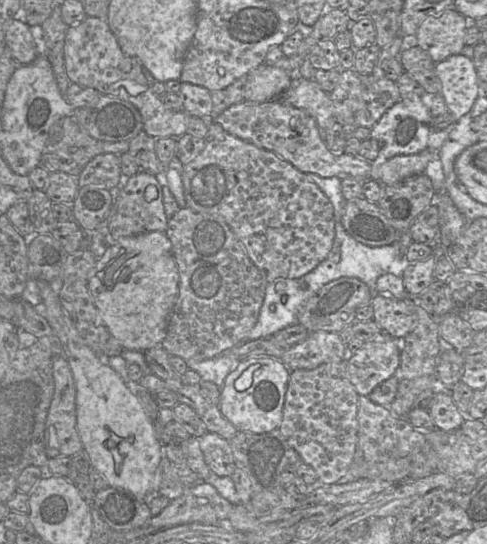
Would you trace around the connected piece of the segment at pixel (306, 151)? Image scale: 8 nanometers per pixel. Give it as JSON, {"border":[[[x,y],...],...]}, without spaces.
{"border":[[[281,96],[264,103],[243,101],[226,109],[212,121],[228,134],[273,152],[304,174],[314,173],[320,177],[337,177],[340,180],[352,179],[360,183],[373,180],[373,163],[347,153],[332,153],[324,143],[324,132],[317,126],[315,118],[293,107]]]}

